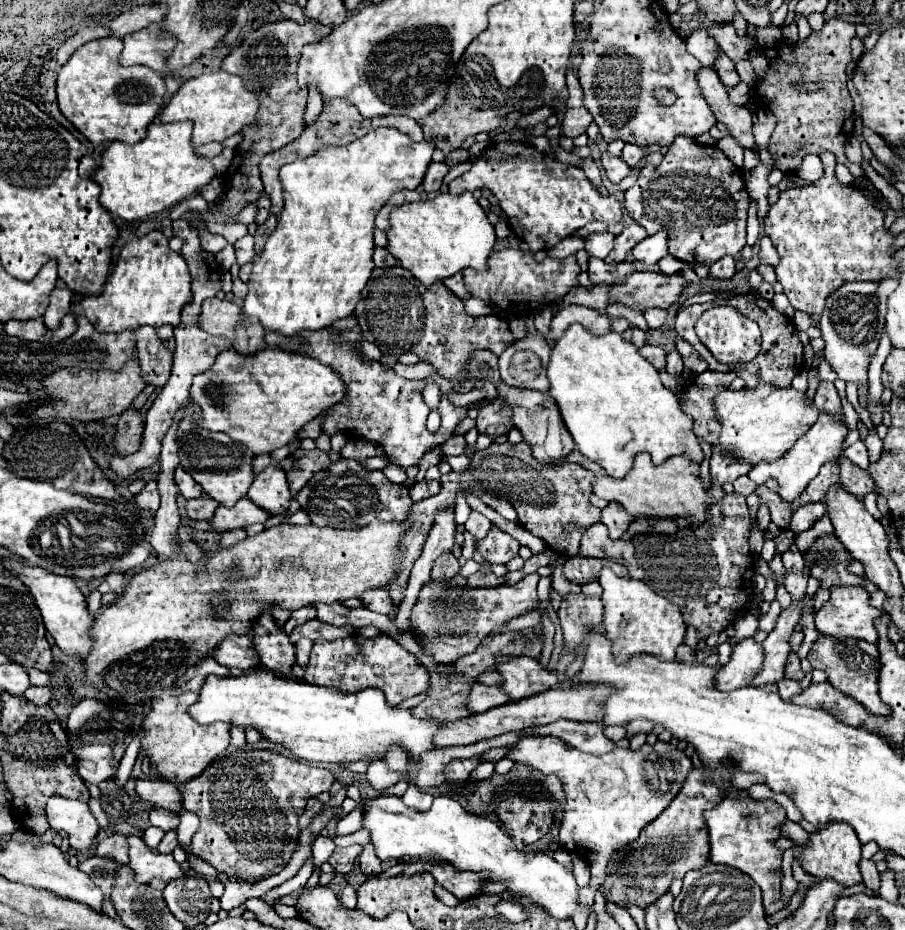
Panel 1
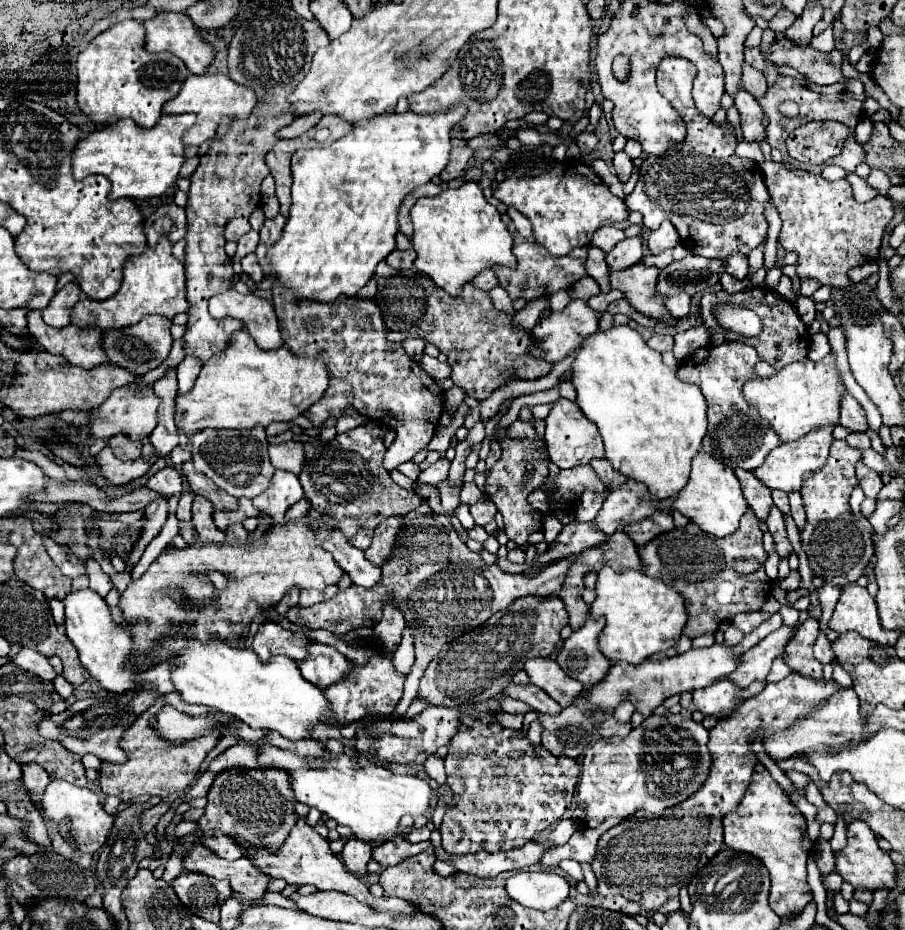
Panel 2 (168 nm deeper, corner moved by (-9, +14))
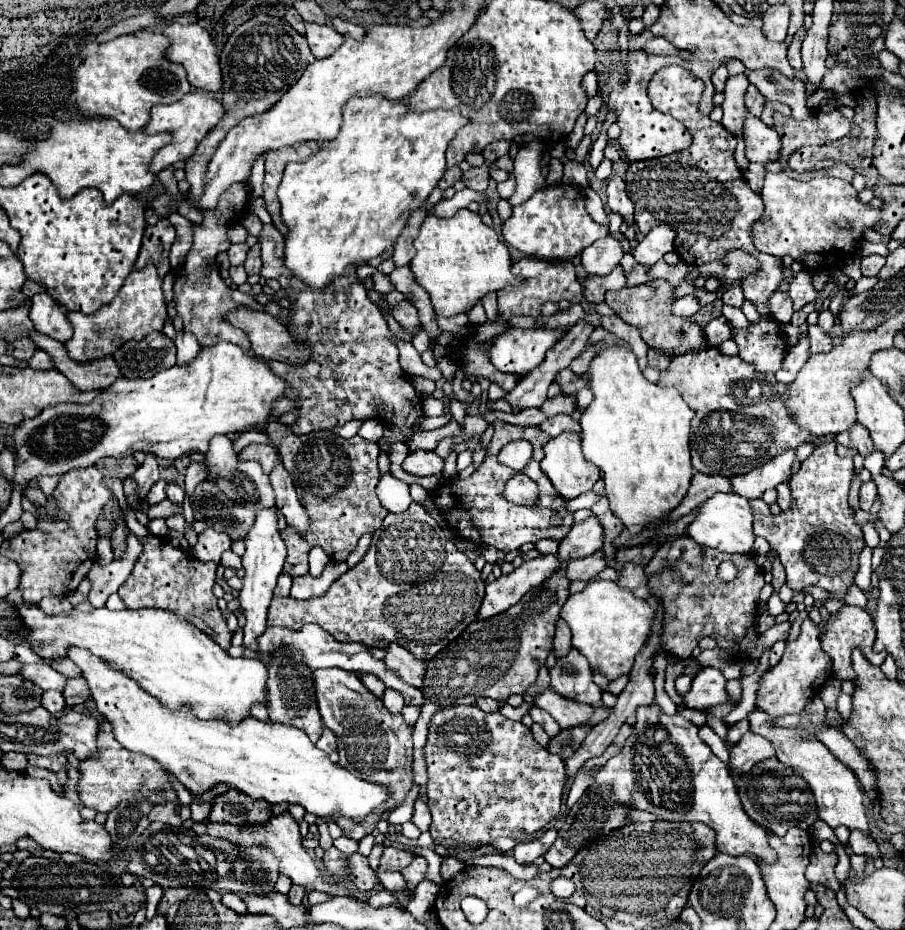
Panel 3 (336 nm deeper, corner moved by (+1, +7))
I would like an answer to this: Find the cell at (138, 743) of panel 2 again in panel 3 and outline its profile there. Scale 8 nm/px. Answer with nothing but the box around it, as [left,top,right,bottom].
[77,721,177,813]

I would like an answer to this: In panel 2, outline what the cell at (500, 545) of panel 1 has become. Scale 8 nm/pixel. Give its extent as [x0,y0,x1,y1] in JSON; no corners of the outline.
[485,428,549,546]

